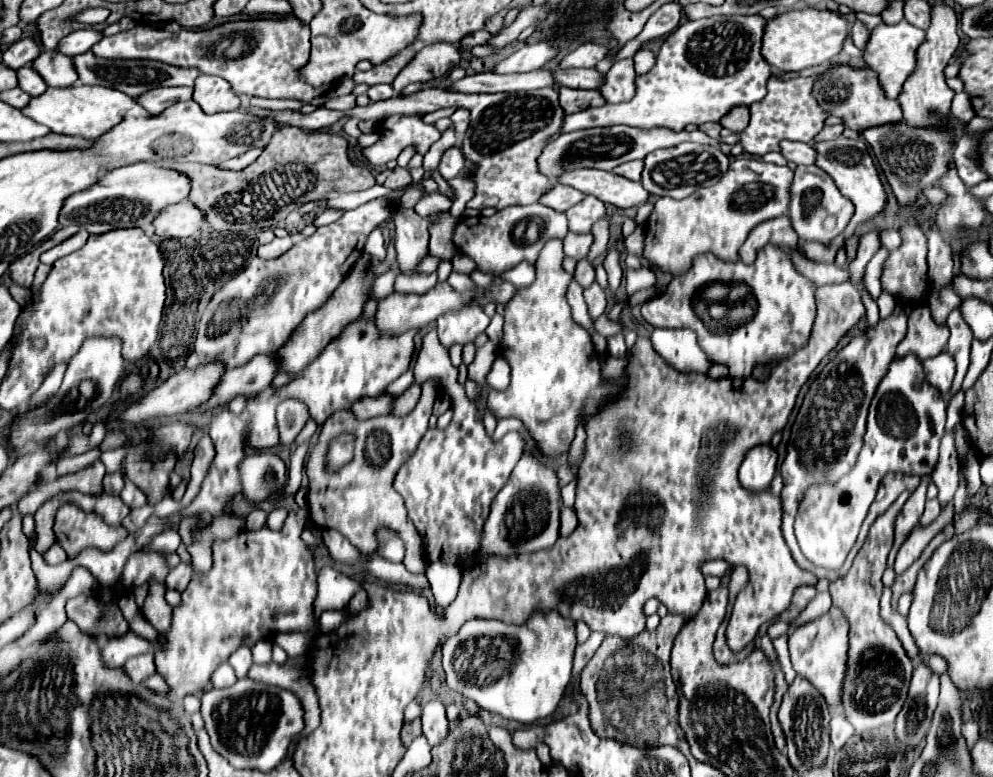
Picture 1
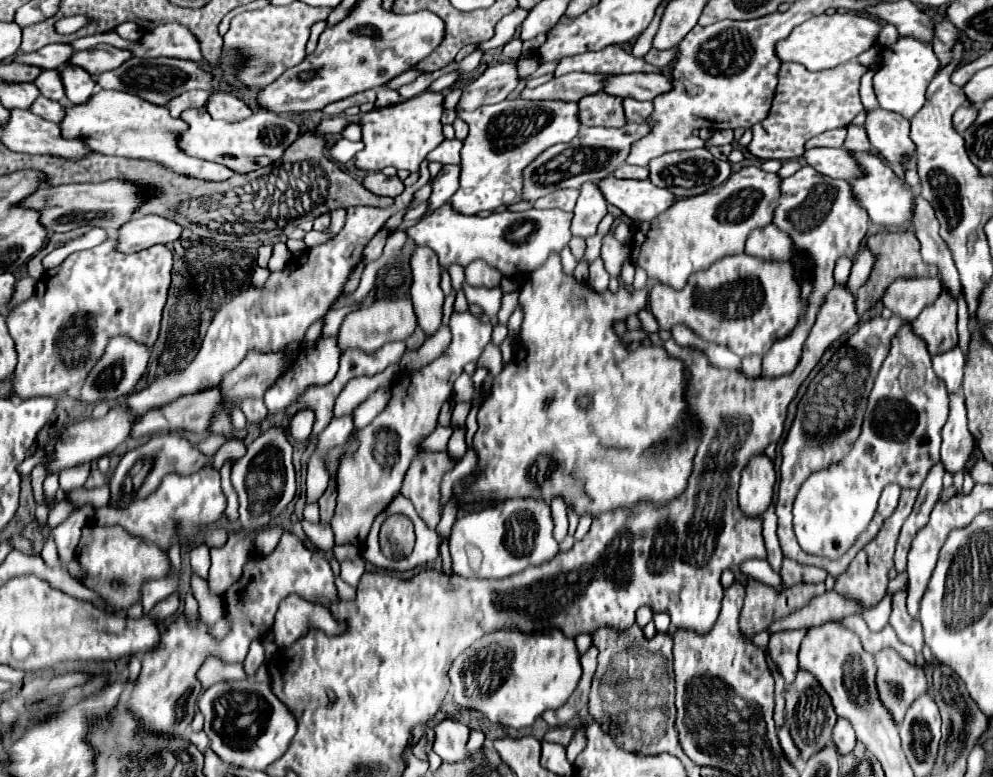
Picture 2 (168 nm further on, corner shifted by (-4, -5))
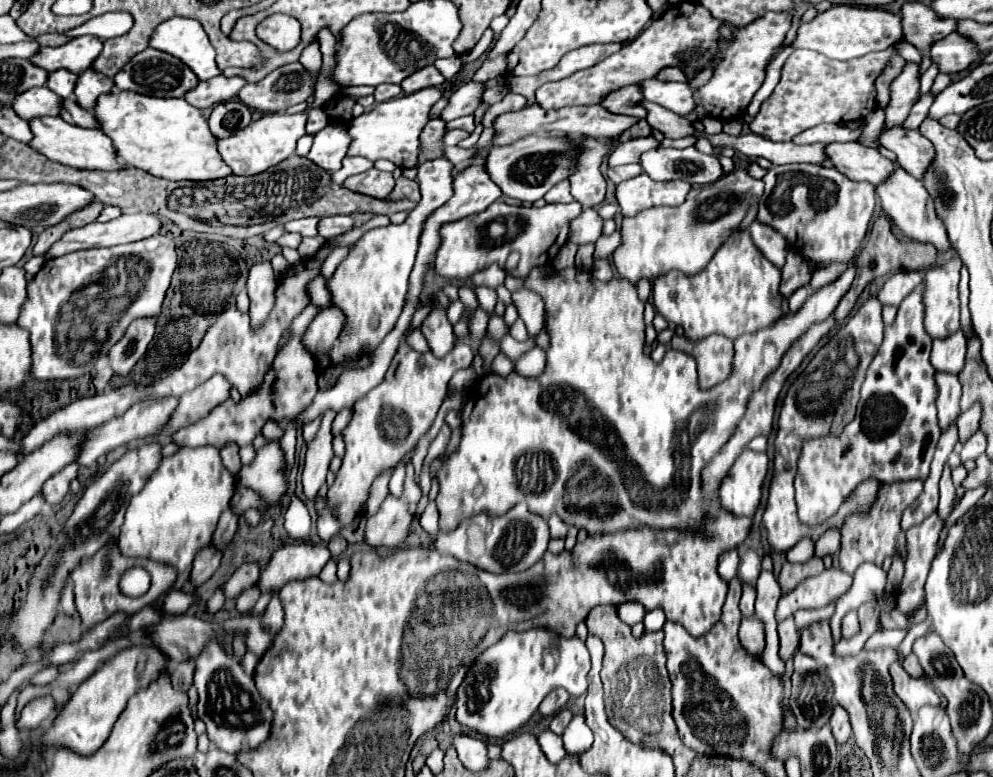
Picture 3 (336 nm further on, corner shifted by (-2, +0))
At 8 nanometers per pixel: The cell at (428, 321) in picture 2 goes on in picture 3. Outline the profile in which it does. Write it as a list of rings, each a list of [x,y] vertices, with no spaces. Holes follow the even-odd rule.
[[[433,309],[429,317],[421,325],[423,335],[427,337],[427,343],[431,347],[431,353],[435,357],[445,357],[455,347],[455,333],[453,325],[449,323],[445,309]]]

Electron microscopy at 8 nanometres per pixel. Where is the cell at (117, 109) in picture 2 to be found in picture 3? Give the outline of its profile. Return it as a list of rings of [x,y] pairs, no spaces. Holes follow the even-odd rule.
[[[131,91],[101,95],[95,105],[95,115],[119,153],[121,161],[131,167],[145,169],[161,179],[209,181],[231,175],[231,167],[215,149],[217,137],[209,131],[205,115],[185,99],[159,99]]]

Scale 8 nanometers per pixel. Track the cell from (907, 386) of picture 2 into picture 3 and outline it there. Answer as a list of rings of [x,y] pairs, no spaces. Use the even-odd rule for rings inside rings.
[[[923,285],[909,293],[905,301],[899,305],[899,313],[893,325],[885,327],[885,339],[875,355],[871,367],[867,369],[865,383],[861,387],[861,399],[857,405],[857,413],[851,423],[837,435],[817,435],[807,437],[801,443],[801,453],[797,461],[797,475],[795,475],[795,501],[799,509],[799,519],[805,525],[815,525],[827,521],[845,497],[863,481],[863,479],[877,479],[881,483],[899,483],[911,479],[927,479],[929,465],[935,453],[935,445],[939,441],[941,429],[937,423],[937,409],[935,409],[935,369],[929,363],[931,355],[931,337],[923,329]]]

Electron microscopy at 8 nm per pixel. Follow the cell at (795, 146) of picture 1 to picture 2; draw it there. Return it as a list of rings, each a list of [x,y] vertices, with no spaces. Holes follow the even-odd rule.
[[[809,148],[803,154],[805,162],[813,166],[819,174],[851,180],[861,176],[859,166],[855,164],[853,156],[843,148]]]

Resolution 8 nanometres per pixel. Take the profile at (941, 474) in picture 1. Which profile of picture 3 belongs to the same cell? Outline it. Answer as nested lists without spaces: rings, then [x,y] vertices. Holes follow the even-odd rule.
[[[935,373],[937,385],[937,411],[939,411],[939,425],[947,429],[959,417],[959,399],[961,399],[961,385],[957,375],[953,373]]]

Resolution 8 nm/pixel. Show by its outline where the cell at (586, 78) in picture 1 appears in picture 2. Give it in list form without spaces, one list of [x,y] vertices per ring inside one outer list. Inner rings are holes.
[[[637,72],[621,74],[605,82],[605,92],[621,98],[653,100],[655,96],[671,90],[671,80],[661,72]]]

